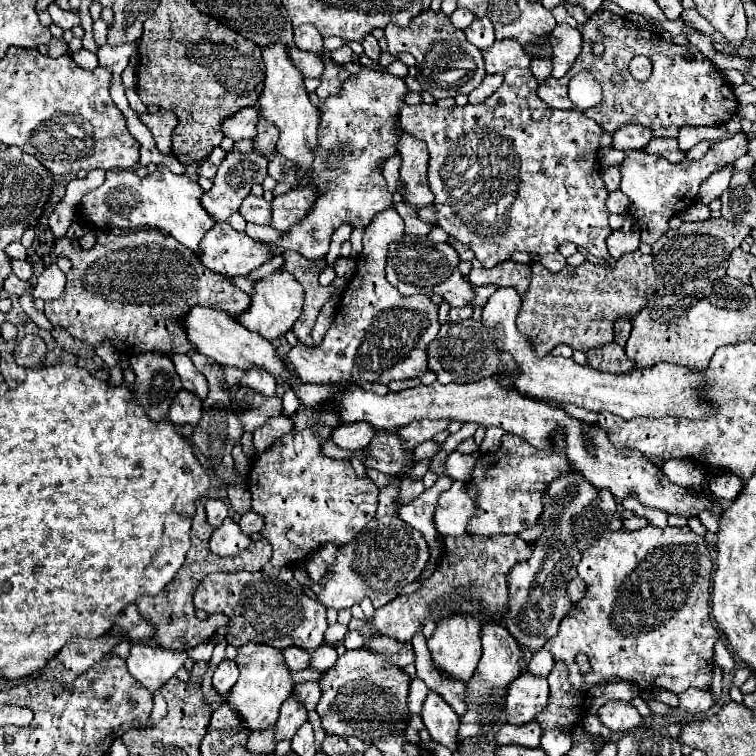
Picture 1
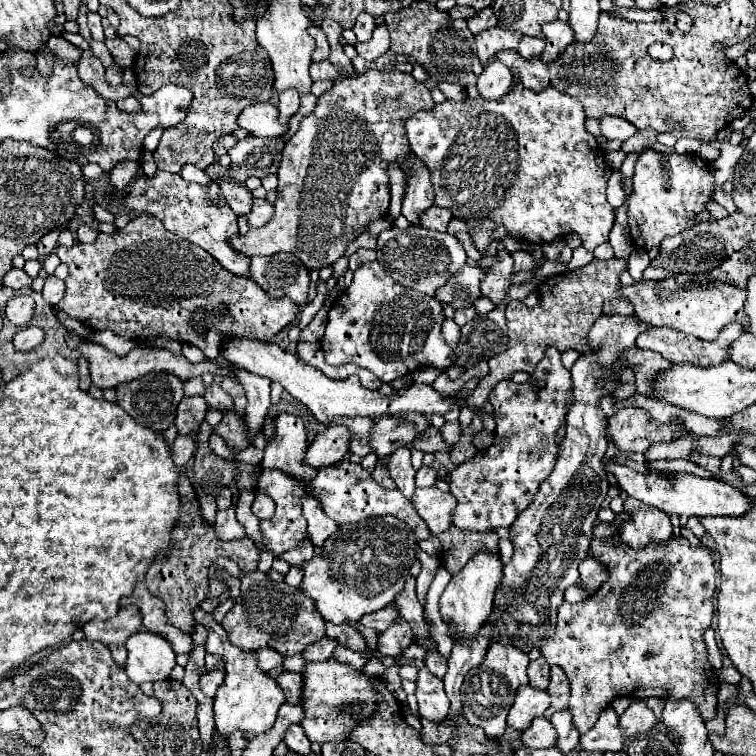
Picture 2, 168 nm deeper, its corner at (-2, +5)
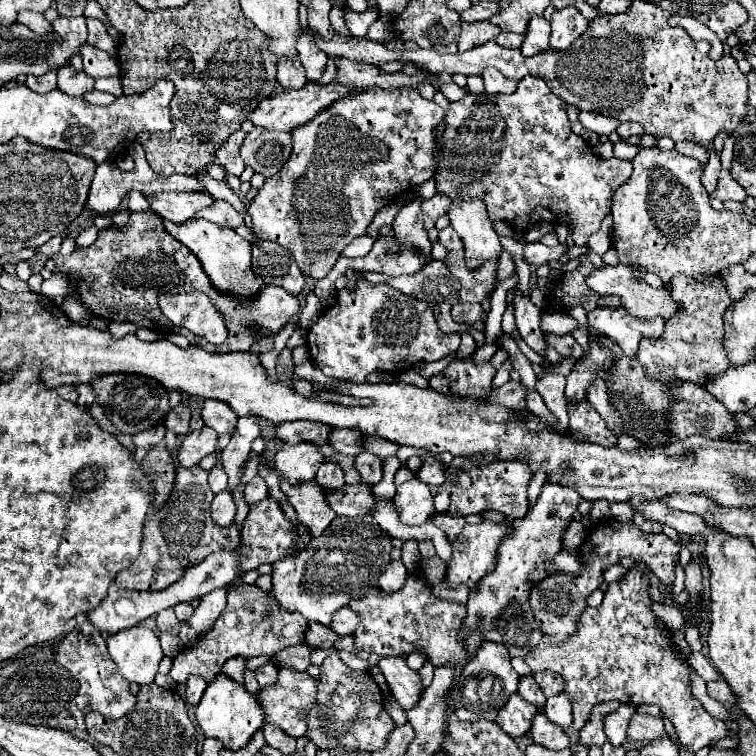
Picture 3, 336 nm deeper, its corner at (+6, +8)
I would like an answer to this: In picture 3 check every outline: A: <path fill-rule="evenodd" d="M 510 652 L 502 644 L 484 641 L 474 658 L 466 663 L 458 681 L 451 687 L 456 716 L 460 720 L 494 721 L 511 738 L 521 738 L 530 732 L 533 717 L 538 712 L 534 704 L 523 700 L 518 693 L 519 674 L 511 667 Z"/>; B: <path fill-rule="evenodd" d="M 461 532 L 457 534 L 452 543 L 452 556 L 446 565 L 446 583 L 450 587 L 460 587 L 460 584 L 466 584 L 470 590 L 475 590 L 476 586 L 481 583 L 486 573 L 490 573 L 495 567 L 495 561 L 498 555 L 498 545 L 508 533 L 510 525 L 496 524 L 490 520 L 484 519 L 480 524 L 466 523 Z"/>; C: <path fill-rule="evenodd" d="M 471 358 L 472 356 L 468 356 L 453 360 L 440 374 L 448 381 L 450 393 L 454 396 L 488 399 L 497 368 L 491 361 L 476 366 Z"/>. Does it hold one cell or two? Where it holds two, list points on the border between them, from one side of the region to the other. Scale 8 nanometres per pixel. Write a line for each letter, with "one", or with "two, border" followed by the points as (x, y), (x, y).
A: two, border (517, 693), (514, 692), (506, 700), (496, 713), (494, 721)
B: one
C: one

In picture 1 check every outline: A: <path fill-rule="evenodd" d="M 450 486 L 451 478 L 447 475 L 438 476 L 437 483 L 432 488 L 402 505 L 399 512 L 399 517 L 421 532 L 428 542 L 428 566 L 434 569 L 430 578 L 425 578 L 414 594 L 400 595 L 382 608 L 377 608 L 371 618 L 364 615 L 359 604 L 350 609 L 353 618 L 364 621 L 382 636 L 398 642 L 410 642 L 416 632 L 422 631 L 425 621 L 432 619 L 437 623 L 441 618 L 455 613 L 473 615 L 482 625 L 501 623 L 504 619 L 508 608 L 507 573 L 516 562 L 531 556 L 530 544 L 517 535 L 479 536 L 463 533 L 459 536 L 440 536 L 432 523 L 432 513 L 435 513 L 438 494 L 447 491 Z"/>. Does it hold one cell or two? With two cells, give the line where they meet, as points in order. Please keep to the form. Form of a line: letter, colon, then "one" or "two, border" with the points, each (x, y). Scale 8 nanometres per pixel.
A: two, border (442, 537), (441, 555), (434, 568)

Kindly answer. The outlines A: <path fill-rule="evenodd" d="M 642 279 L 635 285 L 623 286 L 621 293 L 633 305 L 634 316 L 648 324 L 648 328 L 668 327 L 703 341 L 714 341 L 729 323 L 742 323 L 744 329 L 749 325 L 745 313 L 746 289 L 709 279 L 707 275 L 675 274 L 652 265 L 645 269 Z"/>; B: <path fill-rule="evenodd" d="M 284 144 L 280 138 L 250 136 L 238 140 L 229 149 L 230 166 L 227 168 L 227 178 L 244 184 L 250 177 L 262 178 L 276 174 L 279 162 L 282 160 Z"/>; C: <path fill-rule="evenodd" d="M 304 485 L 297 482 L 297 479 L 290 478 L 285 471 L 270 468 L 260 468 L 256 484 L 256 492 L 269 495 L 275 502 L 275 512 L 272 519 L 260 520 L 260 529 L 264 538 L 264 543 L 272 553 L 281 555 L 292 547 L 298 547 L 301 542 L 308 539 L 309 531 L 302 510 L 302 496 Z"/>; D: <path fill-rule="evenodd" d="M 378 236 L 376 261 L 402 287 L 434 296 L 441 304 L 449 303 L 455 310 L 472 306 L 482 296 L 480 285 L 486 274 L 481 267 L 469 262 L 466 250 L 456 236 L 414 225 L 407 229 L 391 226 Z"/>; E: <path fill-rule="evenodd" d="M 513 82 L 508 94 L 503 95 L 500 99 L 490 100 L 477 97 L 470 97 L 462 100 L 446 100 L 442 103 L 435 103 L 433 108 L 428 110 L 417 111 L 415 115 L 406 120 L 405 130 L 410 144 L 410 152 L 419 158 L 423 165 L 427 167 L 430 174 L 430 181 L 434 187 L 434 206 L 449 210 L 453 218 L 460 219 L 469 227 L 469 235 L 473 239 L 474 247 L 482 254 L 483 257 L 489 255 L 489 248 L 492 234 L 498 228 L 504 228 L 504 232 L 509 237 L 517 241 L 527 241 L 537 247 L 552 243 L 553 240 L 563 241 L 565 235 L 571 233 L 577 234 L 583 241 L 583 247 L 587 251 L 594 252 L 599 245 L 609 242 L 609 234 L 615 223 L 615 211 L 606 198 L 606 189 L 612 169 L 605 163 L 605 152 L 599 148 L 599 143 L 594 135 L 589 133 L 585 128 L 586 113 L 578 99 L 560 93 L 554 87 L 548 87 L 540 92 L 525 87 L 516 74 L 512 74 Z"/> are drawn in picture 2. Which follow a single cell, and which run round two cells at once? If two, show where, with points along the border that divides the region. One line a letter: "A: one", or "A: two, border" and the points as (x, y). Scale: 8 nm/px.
A: two, border (677, 274), (657, 280), (643, 280)
B: one
C: one
D: two, border (469, 262), (466, 262), (441, 286), (434, 296)
E: one

